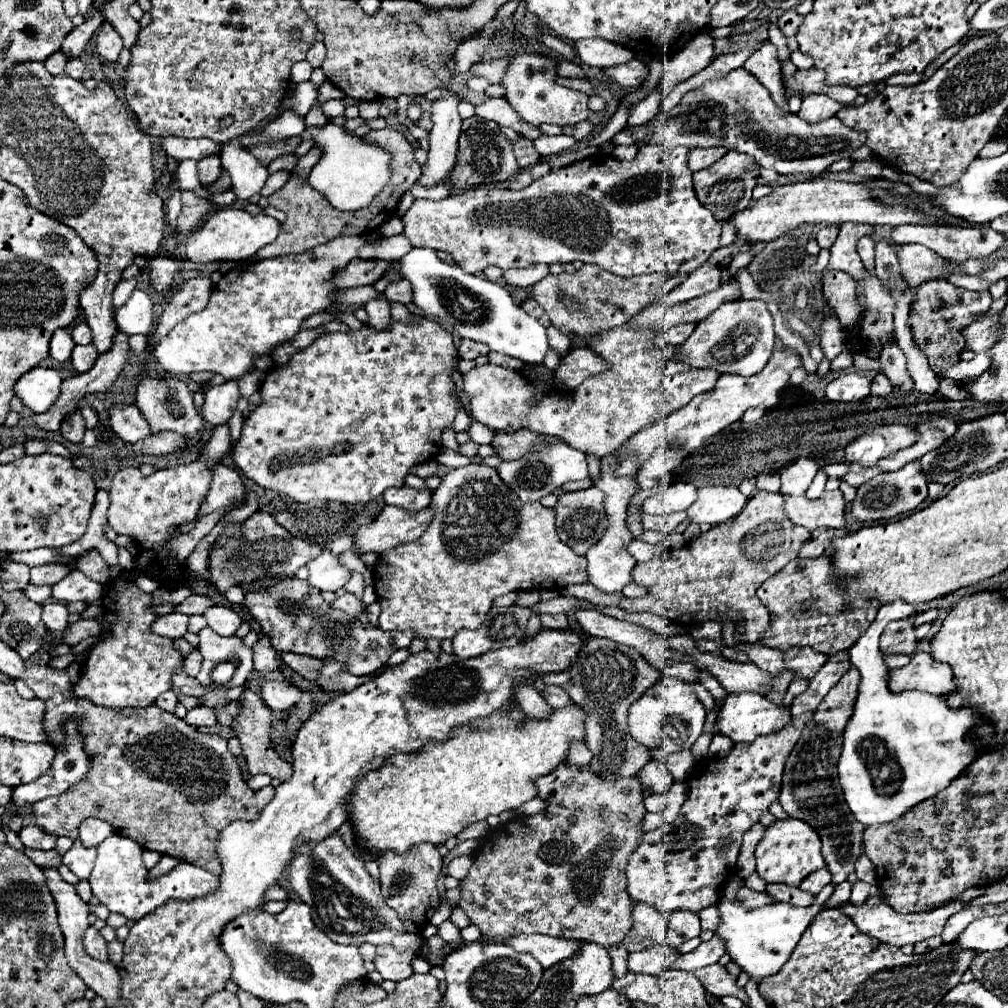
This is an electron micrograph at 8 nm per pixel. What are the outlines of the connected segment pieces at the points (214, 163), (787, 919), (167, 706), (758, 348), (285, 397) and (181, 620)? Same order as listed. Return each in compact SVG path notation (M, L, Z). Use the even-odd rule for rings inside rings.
M209 155L209 157L201 159L197 167L199 167L199 181L203 185L207 185L207 183L213 183L219 177L219 173L221 173L221 159L219 159L219 155Z
M738 877L735 883L731 883L725 891L723 897L719 901L719 913L721 913L721 923L719 929L715 931L719 937L725 939L727 945L727 953L731 955L731 959L749 973L751 979L755 979L757 983L767 977L777 973L785 961L789 959L791 951L795 949L801 933L805 931L805 927L811 923L811 919L825 907L825 901L833 895L835 885L829 883L817 897L815 903L811 907L791 907L789 903L769 903L757 909L745 909L743 905L735 903L735 893L739 891L739 887L743 886L744 879Z
M171 689L171 691L165 691L165 693L155 701L155 705L161 707L163 711L173 713L173 709L175 709L175 705L177 705L177 695L175 695L175 691L173 691L173 689Z
M737 299L721 303L707 319L703 319L703 323L697 323L691 337L679 345L677 359L685 361L689 367L711 367L717 373L751 377L767 365L773 353L773 343L773 315L767 305L757 299Z
M413 315L411 323L401 323L391 319L389 327L385 331L375 329L369 323L363 323L361 329L353 331L337 331L337 333L325 333L317 337L309 347L299 349L283 367L271 367L265 373L265 379L259 387L261 393L261 403L251 411L251 415L243 421L241 437L237 445L233 447L233 461L235 465L243 471L243 475L257 485L271 489L283 497L289 497L297 503L305 503L311 499L321 499L321 501L339 501L339 503L367 503L385 493L389 487L403 487L405 477L411 473L411 469L419 463L425 463L433 457L439 455L443 449L441 435L445 429L453 427L453 419L461 409L461 401L455 395L455 381L453 373L457 369L457 347L453 345L453 337L447 329L443 329L439 323L433 319L427 319L423 315Z
M169 613L163 617L157 617L151 625L151 631L161 637L183 637L187 633L187 615L183 613Z

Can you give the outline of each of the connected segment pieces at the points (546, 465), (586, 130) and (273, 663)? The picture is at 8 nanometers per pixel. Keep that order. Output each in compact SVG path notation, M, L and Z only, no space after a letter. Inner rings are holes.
M557 443L551 447L539 447L537 451L531 451L523 455L517 461L503 461L497 467L501 479L517 493L521 501L539 501L541 497L553 493L555 487L567 483L567 481L577 481L577 479L587 479L587 457L583 451L577 451L569 447L567 443Z
M581 121L581 123L577 123L577 125L567 125L567 127L563 127L563 133L573 135L577 141L579 141L579 139L585 139L591 131L593 131L593 125L591 125L589 121Z
M261 637L255 647L253 647L253 657L255 657L255 669L259 671L259 675L255 675L257 679L265 677L269 671L279 669L279 657L275 653L275 649L269 643L269 637Z

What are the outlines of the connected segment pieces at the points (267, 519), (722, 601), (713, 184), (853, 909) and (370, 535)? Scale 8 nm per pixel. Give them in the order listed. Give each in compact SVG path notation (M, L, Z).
M257 511L241 523L241 537L227 539L225 545L213 543L209 553L209 581L215 585L219 593L225 593L229 587L253 583L265 575L273 577L293 577L299 567L307 561L315 559L321 553L317 543L309 543L293 537L287 529L283 529L275 517L269 513Z
M759 491L751 499L747 499L747 505L735 519L729 519L727 523L711 527L697 541L691 541L679 549L665 551L651 561L637 563L631 571L633 583L647 587L649 593L643 599L629 600L628 604L624 604L623 599L619 607L628 613L647 612L661 615L675 623L685 623L685 625L703 623L703 621L721 623L725 619L731 619L733 623L737 623L739 619L745 619L747 621L745 641L757 643L761 639L761 635L771 629L771 615L763 605L759 605L759 597L755 591L759 589L759 585L765 579L775 575L779 569L783 569L789 561L793 561L797 557L799 547L807 537L809 537L809 531L805 527L791 523L787 519L787 515L783 513L783 495L781 493Z
M729 149L727 155L723 155L723 159L719 159L719 163L713 163L711 167L707 167L703 171L693 173L693 189L695 189L701 205L705 205L715 215L715 219L725 221L733 213L743 211L751 205L751 191L757 185L759 173L761 173L759 163L755 163L749 155Z
M843 903L841 907L837 907L839 911L843 911L845 915L849 915L853 919L853 923L859 927L859 931L867 933L869 937L875 937L879 939L881 943L887 943L887 945L895 945L895 947L903 947L907 943L919 943L923 939L929 939L933 935L941 935L941 929L943 929L943 923L947 921L949 915L957 913L963 909L963 903L949 903L945 907L939 907L935 911L929 911L929 913L923 913L923 915L899 915L895 913L895 909L891 905L885 905L885 903L879 903L879 905L873 905L869 907L867 903L863 905L853 905L853 903Z
M383 507L383 511L353 535L353 553L381 555L401 543L411 543L423 535L431 521L431 511L425 507L419 513L407 513L399 507Z

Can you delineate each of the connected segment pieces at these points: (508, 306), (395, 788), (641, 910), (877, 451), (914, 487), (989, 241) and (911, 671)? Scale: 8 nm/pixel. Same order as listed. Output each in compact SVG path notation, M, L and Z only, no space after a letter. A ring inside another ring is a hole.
M413 247L397 261L397 267L401 277L413 287L413 303L427 315L439 317L451 325L461 339L485 343L491 351L517 357L525 363L543 361L549 349L545 327L515 305L503 285L493 283L483 275L465 275L459 265L441 261L437 251L429 247Z
M513 703L511 709L491 715L491 719L487 719L487 727L479 727L479 731L463 727L463 731L455 731L447 743L427 743L427 747L415 755L395 755L387 759L379 771L365 775L351 797L349 817L355 827L355 835L359 835L359 843L369 847L373 857L381 855L385 849L405 853L415 843L427 841L439 845L475 821L499 815L501 811L515 811L521 803L537 795L535 779L555 771L559 763L567 761L573 741L585 743L585 719L585 711L575 703L563 709L553 709L547 719L529 717Z
M633 901L631 919L633 919L633 927L623 939L623 945L627 947L629 953L641 951L653 943L663 943L669 921L667 915L659 915L659 911L655 911L647 903Z
M879 425L845 447L845 461L873 467L877 461L915 443L915 431L907 425Z
M919 461L907 463L907 467L895 471L895 473L881 473L875 479L863 483L857 487L857 497L851 503L851 517L861 523L883 523L889 519L895 519L903 513L915 511L923 499L927 497L927 479L921 473Z
M899 225L891 227L893 243L921 243L929 247L931 251L939 253L941 257L949 261L963 261L969 257L985 257L993 253L997 247L1003 245L1007 235L999 235L991 227L947 227L947 225L937 225L937 227L925 227L925 225Z
M917 651L915 655L911 655L909 665L889 669L889 691L901 693L907 689L947 695L955 689L953 671L947 663L939 663L929 653Z

